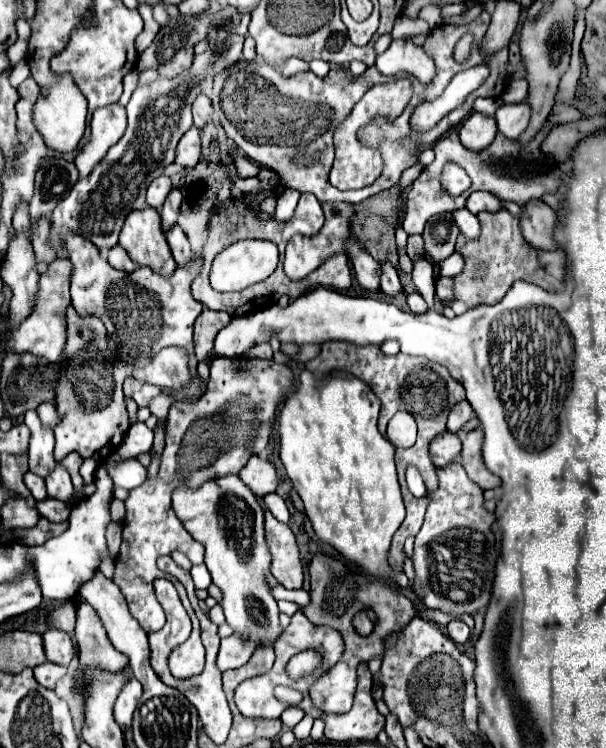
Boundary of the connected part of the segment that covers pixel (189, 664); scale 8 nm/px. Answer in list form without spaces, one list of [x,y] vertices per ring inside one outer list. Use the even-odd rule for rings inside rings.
[[[174,578],[174,585],[178,585],[178,594],[182,595],[182,604],[189,614],[193,628],[189,638],[170,654],[168,666],[175,678],[189,678],[203,671],[205,648],[201,641],[199,620],[191,606],[187,592],[176,578]]]

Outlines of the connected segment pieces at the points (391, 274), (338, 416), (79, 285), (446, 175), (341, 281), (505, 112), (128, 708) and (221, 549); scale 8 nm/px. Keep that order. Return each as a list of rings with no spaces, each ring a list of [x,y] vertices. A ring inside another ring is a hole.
[[[383,262],[381,264],[381,290],[385,294],[391,294],[391,296],[397,296],[403,290],[401,284],[399,284],[397,270],[393,268],[391,262]]]
[[[303,370],[299,388],[287,396],[279,414],[281,462],[305,504],[305,514],[319,540],[331,544],[345,560],[359,564],[375,578],[393,580],[399,588],[406,588],[409,586],[407,576],[393,570],[387,562],[391,538],[405,518],[405,506],[395,472],[395,446],[378,430],[380,408],[380,400],[359,378],[329,376],[323,382],[317,382],[309,370]]]
[[[79,234],[67,236],[67,250],[69,260],[73,262],[73,278],[71,278],[71,300],[73,308],[81,316],[97,316],[107,326],[109,336],[119,342],[119,354],[123,358],[137,358],[137,356],[153,356],[165,346],[181,346],[187,348],[191,354],[191,384],[181,390],[167,388],[151,388],[141,384],[141,402],[139,406],[149,406],[151,398],[163,392],[173,394],[177,401],[195,402],[206,392],[197,375],[198,361],[193,356],[193,322],[201,314],[203,304],[191,296],[191,282],[201,274],[203,260],[195,258],[187,268],[175,270],[173,276],[163,278],[149,268],[137,268],[135,272],[127,274],[115,270],[107,260],[101,258],[99,248],[85,240]]]
[[[447,164],[447,168],[443,170],[443,176],[441,176],[441,184],[447,192],[459,196],[461,192],[465,192],[469,188],[469,176],[463,168],[455,166],[455,164]]]
[[[337,254],[329,258],[323,266],[319,266],[309,280],[313,286],[325,286],[333,290],[345,290],[351,286],[351,270],[349,270],[349,260],[345,254]]]
[[[521,102],[521,104],[503,104],[497,112],[495,112],[495,122],[497,122],[497,130],[511,140],[517,140],[523,130],[529,124],[529,104]]]
[[[131,678],[115,702],[115,720],[123,730],[131,726],[133,712],[137,708],[139,698],[141,698],[141,684],[135,678]]]
[[[225,476],[205,482],[201,488],[177,488],[173,494],[173,510],[185,530],[205,546],[205,566],[213,576],[213,584],[223,590],[223,612],[227,624],[243,640],[265,646],[281,636],[279,608],[269,592],[265,574],[271,566],[263,532],[263,510],[257,496],[237,478]]]

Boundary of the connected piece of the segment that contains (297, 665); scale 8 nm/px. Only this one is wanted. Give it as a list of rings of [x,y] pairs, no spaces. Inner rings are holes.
[[[301,652],[299,656],[293,656],[287,664],[287,672],[291,678],[301,678],[303,674],[311,672],[319,666],[319,654],[317,652]]]

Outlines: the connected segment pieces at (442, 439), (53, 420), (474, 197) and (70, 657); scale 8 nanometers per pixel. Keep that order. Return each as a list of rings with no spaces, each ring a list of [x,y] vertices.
[[[447,430],[447,432],[443,432],[431,440],[429,456],[431,456],[435,466],[447,466],[459,456],[459,448],[461,448],[459,436]]]
[[[41,404],[37,408],[37,414],[39,414],[39,418],[41,418],[41,422],[43,422],[45,428],[53,430],[59,424],[59,414],[57,414],[57,410],[55,410],[53,404]]]
[[[471,192],[471,196],[465,202],[465,208],[473,214],[483,210],[495,212],[495,210],[501,210],[501,200],[497,196],[491,196],[489,192]]]
[[[49,628],[43,634],[43,648],[45,648],[45,654],[49,654],[47,656],[49,662],[59,666],[69,666],[77,656],[77,646],[73,638],[67,636],[67,632],[57,628]]]

